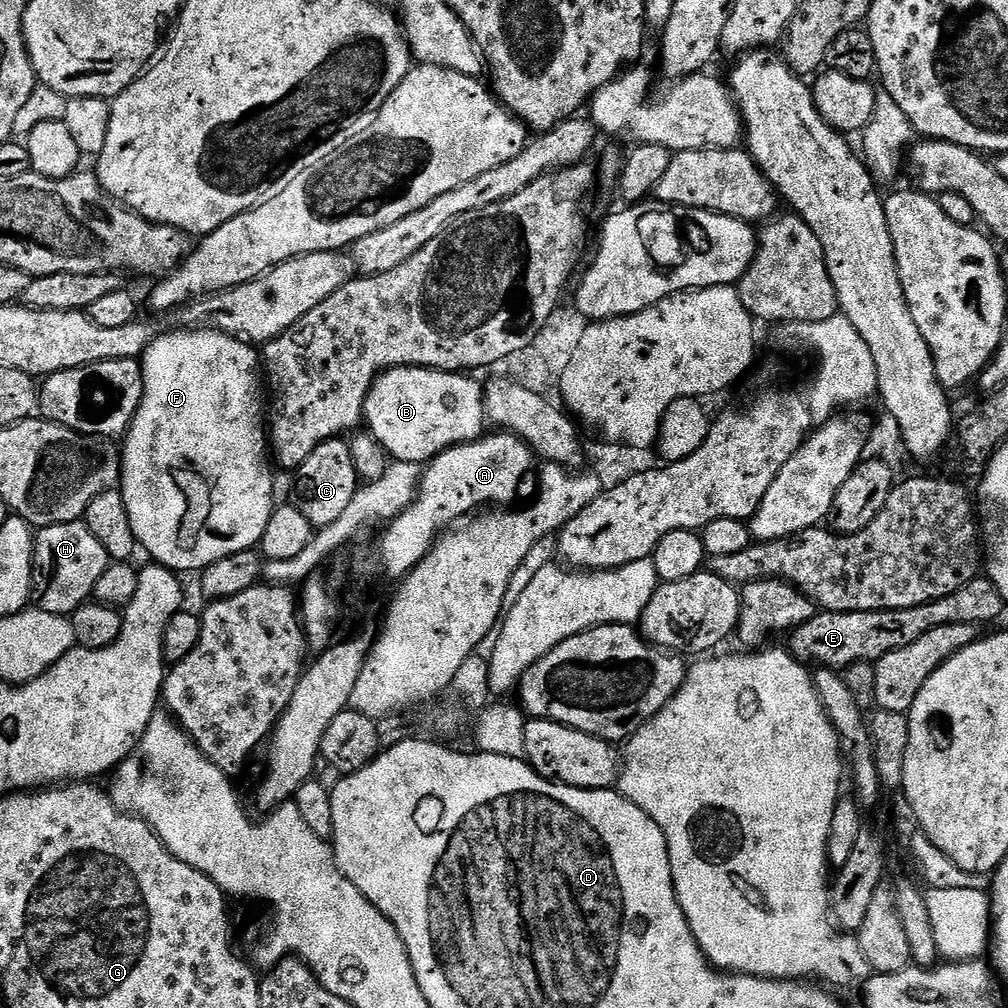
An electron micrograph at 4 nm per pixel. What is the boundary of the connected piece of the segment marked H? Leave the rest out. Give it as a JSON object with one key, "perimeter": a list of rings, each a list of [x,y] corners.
{"perimeter":[[[83,522],[51,524],[49,528],[39,529],[34,539],[32,600],[35,607],[50,614],[71,617],[93,599],[94,586],[98,586],[98,578],[102,578],[110,563],[106,549]]]}

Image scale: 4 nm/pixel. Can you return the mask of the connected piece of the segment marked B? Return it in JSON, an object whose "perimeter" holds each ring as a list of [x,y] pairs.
{"perimeter":[[[389,368],[380,373],[372,384],[364,403],[367,431],[380,443],[393,461],[427,465],[436,455],[458,444],[469,444],[485,435],[486,413],[481,381],[458,372],[441,372],[434,368]]]}

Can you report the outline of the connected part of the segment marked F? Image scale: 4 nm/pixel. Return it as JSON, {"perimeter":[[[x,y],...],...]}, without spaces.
{"perimeter":[[[214,328],[179,331],[168,332],[165,336],[164,333],[157,335],[151,346],[144,351],[142,357],[144,393],[136,417],[133,418],[122,440],[122,471],[118,487],[126,498],[126,511],[130,513],[130,526],[134,526],[137,545],[143,551],[145,548],[152,555],[151,559],[163,568],[171,568],[177,574],[185,574],[184,572],[200,574],[211,564],[218,562],[218,558],[226,558],[230,554],[238,554],[238,550],[256,548],[259,545],[274,509],[271,498],[271,478],[274,468],[270,463],[270,440],[266,435],[266,424],[265,421],[264,424],[260,421],[262,360],[257,349],[243,339],[228,336],[225,332],[217,332]]]}

